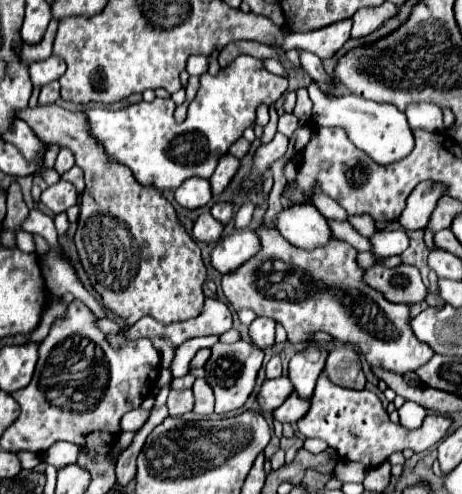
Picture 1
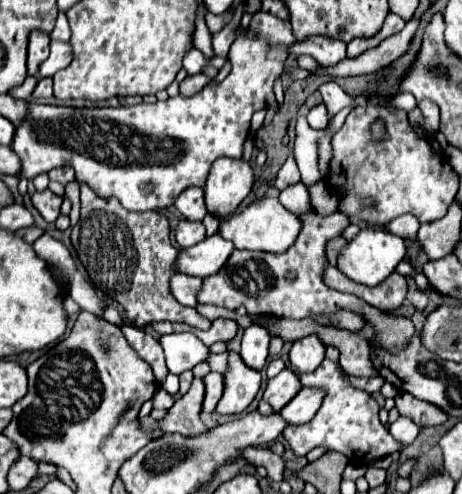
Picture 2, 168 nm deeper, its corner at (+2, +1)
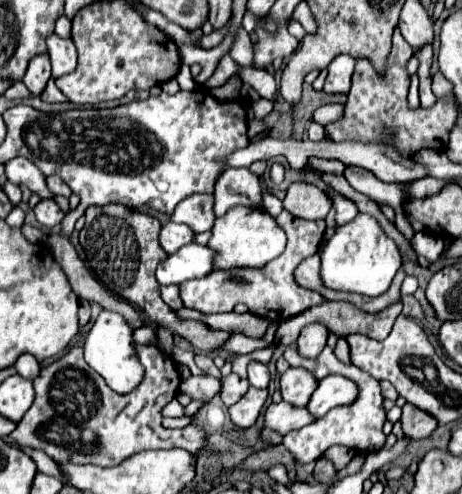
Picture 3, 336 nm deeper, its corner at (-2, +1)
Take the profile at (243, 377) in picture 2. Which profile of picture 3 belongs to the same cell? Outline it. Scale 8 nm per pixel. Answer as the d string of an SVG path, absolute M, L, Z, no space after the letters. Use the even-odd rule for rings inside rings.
M250 386L250 390L244 394L242 402L236 402L234 406L228 408L230 418L236 424L236 428L244 430L244 428L254 426L254 422L258 420L260 410L262 410L262 406L266 402L266 398L268 398L268 390L254 390Z

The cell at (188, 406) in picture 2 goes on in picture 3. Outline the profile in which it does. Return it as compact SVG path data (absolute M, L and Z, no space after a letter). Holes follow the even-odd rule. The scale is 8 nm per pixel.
M193 376L182 380L180 392L188 394L192 400L204 400L208 402L214 394L221 389L221 381L212 376Z

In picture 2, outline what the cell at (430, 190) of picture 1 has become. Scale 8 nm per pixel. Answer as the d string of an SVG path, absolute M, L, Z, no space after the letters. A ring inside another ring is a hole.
M404 214L404 216L398 216L394 222L390 222L388 230L400 238L416 238L418 234L418 228L420 228L420 222L414 214Z

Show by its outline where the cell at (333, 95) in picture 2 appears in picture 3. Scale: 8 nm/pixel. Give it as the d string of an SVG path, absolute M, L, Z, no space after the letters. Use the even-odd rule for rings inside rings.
M332 192L332 196L334 196L334 208L336 208L336 224L342 226L342 224L350 222L358 214L358 208L356 208L354 202L346 200L344 196L340 196L336 192Z

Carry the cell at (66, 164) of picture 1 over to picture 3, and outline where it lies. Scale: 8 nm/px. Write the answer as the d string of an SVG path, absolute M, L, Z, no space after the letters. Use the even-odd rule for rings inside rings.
M48 176L46 182L48 182L50 190L52 190L54 194L58 194L58 196L66 196L66 198L68 198L68 196L72 194L72 190L66 186L66 182L62 182L62 178L58 178L58 176Z

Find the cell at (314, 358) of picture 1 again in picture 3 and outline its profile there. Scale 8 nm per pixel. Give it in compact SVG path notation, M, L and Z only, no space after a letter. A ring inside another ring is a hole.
M320 322L308 324L302 328L300 336L298 336L298 352L302 356L318 356L318 352L322 352L322 348L326 346L326 338L328 338L328 328Z

